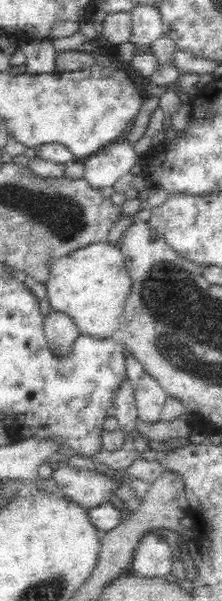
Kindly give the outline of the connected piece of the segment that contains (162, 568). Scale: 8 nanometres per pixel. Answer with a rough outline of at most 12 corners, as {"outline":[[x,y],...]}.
{"outline":[[148,533],[130,570],[166,577],[175,562],[164,536]]}

